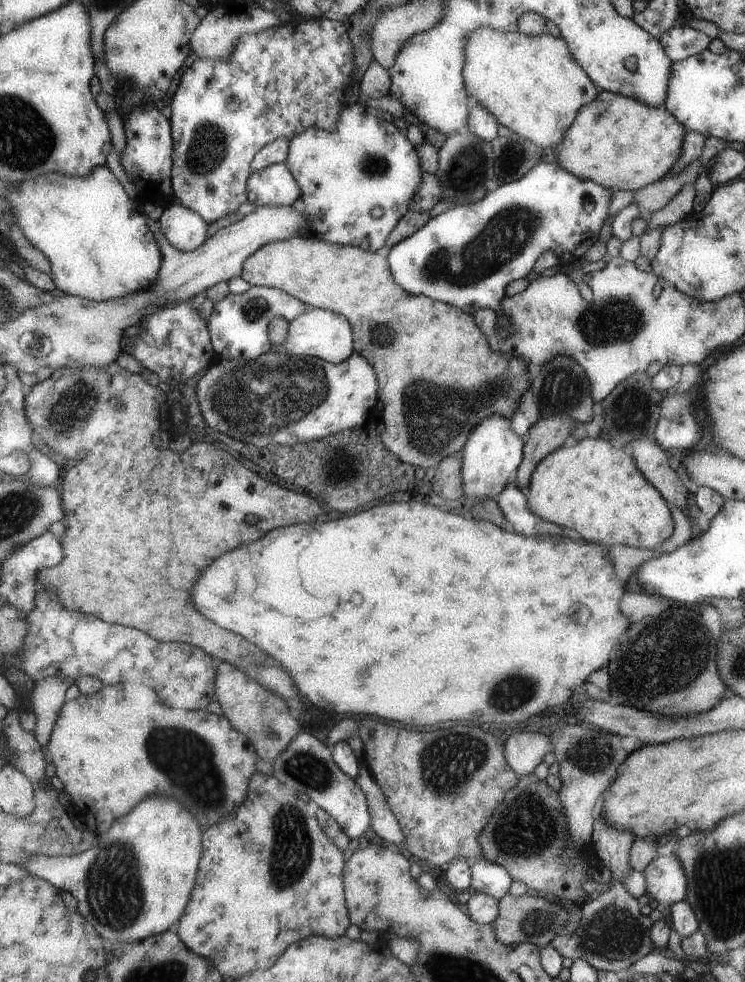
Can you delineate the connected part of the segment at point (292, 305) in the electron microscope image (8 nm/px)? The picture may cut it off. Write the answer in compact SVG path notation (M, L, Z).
M250 286L243 294L229 293L219 300L214 305L212 313L208 319L208 328L210 335L212 336L213 348L216 351L219 359L241 359L250 360L260 358L262 353L266 353L269 349L270 341L268 338L268 325L273 318L285 318L287 322L297 317L297 314L301 314L306 306L292 298L291 295L286 294L284 291L275 288L255 287Z

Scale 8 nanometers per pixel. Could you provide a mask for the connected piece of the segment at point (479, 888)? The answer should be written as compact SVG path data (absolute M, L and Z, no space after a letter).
M481 857L469 863L469 870L471 892L493 896L495 900L507 894L512 880L499 864L487 862Z

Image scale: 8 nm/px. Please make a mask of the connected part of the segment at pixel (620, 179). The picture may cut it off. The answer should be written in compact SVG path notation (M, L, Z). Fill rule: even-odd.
M602 91L579 111L576 120L565 133L564 141L554 150L551 158L577 178L591 180L611 191L635 191L663 179L669 170L673 170L683 152L686 133L685 128L663 105L646 106L636 99Z

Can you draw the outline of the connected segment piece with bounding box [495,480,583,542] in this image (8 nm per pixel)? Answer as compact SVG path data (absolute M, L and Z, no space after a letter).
M513 481L505 490L497 494L496 503L498 509L503 514L504 519L511 524L513 532L525 536L546 536L557 535L561 538L572 539L573 542L583 542L575 530L556 526L554 523L547 523L537 516L534 516L526 506L526 496L521 492Z

